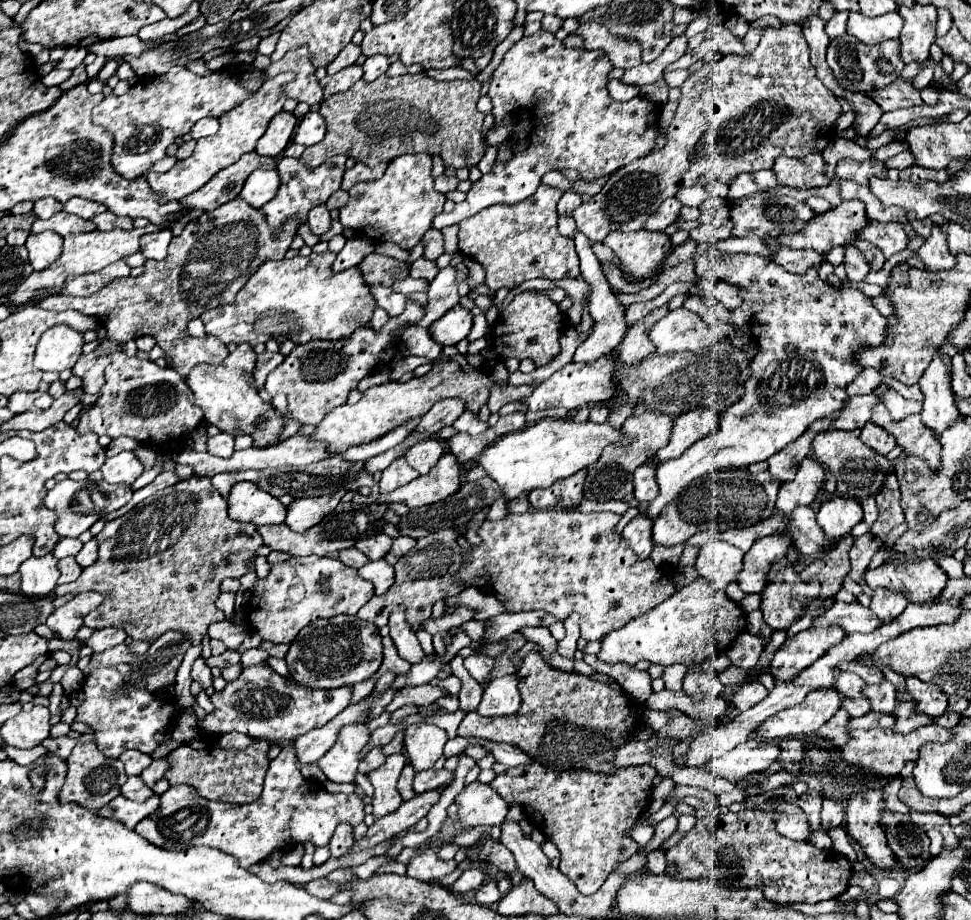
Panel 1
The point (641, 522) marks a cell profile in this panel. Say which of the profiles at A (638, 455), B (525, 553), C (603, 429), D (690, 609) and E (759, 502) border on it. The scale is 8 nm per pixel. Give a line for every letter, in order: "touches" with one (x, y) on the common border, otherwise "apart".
A: apart
B: touches (632, 550)
C: apart
D: apart
E: touches (651, 533)

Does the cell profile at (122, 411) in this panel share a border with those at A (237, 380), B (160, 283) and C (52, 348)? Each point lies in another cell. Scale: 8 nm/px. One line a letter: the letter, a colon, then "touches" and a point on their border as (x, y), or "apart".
A: touches (194, 399)
B: touches (105, 368)
C: apart

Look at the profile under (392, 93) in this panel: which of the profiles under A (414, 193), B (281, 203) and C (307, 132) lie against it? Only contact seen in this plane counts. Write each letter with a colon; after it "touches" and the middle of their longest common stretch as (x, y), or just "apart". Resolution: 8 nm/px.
A: touches (412, 153)
B: touches (322, 162)
C: touches (324, 134)

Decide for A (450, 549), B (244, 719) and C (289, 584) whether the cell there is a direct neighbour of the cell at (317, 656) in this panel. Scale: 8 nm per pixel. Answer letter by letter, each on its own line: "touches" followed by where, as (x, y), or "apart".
A: touches (367, 621)
B: touches (319, 688)
C: touches (318, 620)

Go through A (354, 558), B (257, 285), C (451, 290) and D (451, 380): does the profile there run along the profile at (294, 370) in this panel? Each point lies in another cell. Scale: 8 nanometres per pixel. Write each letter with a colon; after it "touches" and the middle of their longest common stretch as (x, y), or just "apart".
A: apart
B: touches (332, 339)
C: touches (423, 315)
D: touches (329, 413)

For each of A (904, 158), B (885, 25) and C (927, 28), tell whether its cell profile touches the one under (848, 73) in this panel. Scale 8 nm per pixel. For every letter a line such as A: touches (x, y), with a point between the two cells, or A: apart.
A: apart
B: touches (875, 43)
C: touches (899, 53)

